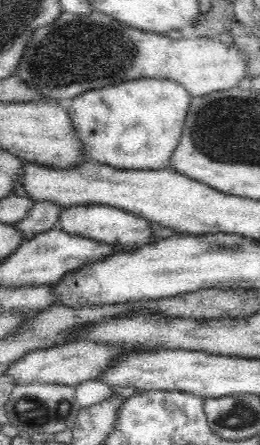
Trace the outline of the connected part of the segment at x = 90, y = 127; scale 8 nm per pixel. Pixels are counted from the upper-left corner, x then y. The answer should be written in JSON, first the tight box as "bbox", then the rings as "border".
{"bbox":[65,78,191,170],"border":[[[138,78],[93,89],[71,98],[71,104],[65,103],[71,125],[77,139],[83,145],[86,162],[105,164],[118,170],[160,170],[170,164],[175,146],[185,122],[191,97],[177,81],[154,78]]]}

